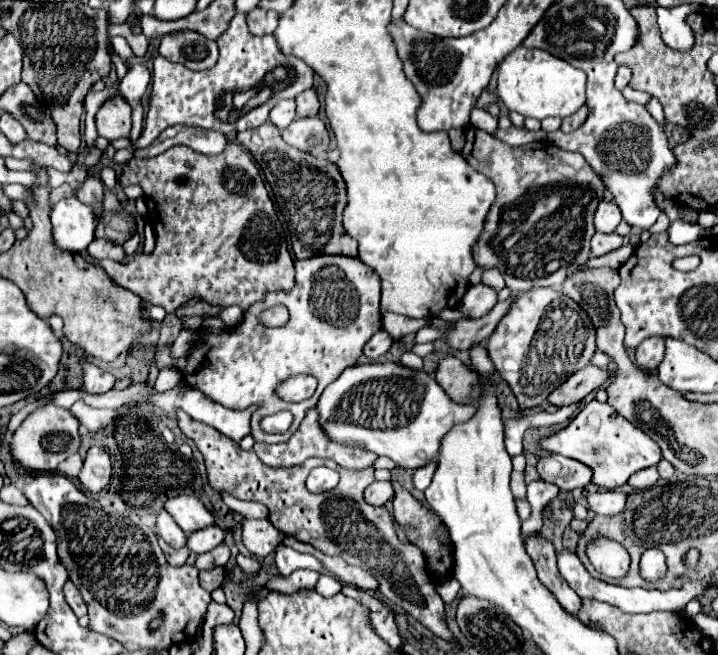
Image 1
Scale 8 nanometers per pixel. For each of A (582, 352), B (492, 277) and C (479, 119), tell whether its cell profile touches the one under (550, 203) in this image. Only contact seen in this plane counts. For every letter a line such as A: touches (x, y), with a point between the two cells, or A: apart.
A: touches (539, 287)
B: touches (499, 273)
C: touches (480, 129)

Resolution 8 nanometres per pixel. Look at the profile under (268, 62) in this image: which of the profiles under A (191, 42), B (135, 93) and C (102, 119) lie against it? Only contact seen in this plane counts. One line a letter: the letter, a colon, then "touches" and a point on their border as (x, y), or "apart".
A: touches (188, 67)
B: touches (141, 130)
C: touches (119, 138)

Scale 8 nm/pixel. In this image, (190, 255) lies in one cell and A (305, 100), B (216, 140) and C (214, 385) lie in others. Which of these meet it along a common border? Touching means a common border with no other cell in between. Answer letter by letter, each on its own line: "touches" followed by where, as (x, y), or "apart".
A: apart
B: touches (187, 147)
C: touches (276, 291)

